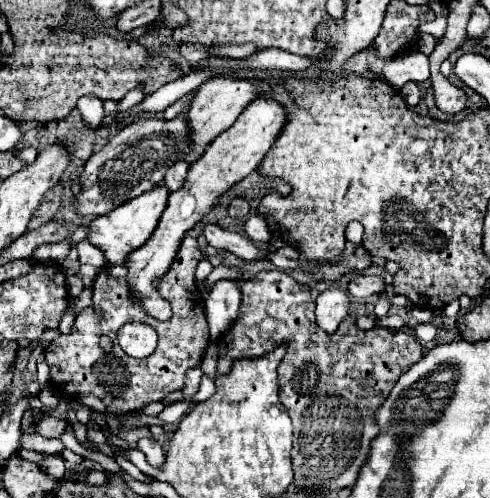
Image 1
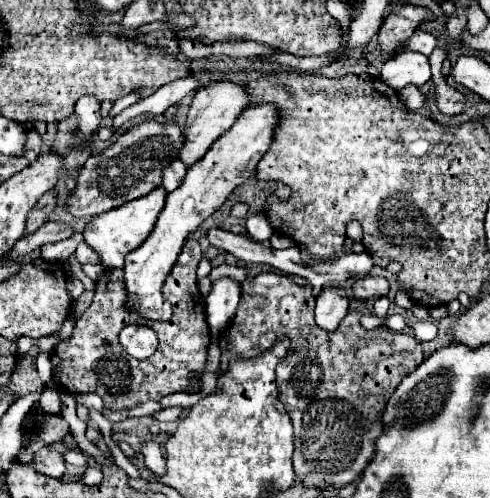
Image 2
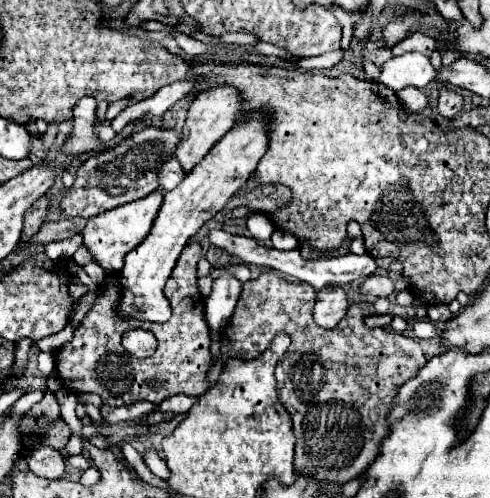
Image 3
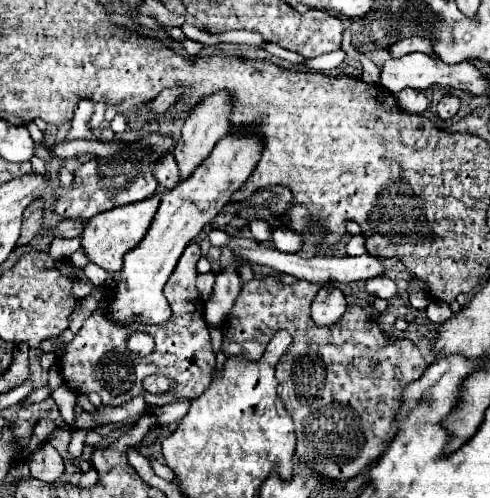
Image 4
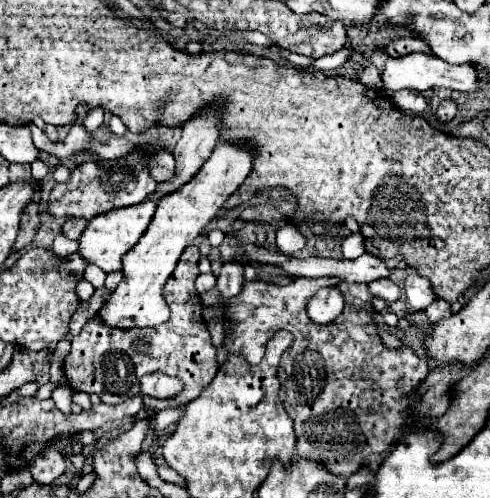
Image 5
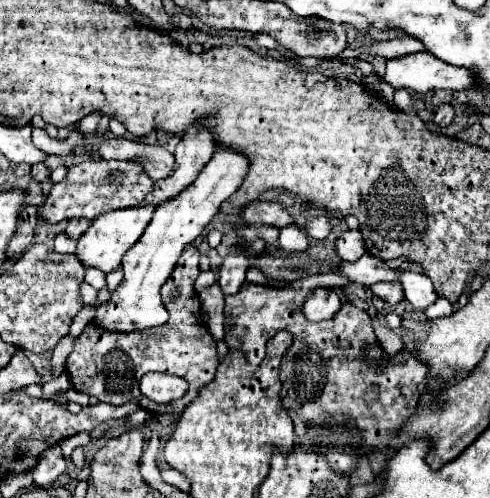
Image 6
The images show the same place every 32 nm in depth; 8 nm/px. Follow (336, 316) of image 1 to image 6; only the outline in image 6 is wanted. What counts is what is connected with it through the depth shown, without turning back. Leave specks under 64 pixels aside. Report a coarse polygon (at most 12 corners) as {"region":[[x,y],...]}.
{"region":[[334,288],[308,296],[304,314],[312,322],[332,320],[342,308]]}

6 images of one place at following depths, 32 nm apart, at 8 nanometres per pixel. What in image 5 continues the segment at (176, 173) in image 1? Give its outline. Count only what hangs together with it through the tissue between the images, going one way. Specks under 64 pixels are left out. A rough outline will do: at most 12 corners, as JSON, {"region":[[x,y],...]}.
{"region":[[168,150],[152,152],[148,166],[156,182],[172,182],[174,156]]}

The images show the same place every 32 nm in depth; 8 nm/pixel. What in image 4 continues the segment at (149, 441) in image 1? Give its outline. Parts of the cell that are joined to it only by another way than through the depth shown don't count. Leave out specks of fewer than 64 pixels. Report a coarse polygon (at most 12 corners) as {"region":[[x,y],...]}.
{"region":[[148,456],[150,466],[156,476],[168,482],[172,472],[166,464],[162,464],[156,456]]}

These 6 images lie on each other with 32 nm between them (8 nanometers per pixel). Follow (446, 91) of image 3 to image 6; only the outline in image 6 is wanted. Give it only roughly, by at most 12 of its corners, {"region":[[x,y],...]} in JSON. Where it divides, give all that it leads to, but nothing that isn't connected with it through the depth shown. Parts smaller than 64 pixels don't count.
{"region":[[440,104],[434,112],[438,126],[448,126],[454,118],[452,104]]}

